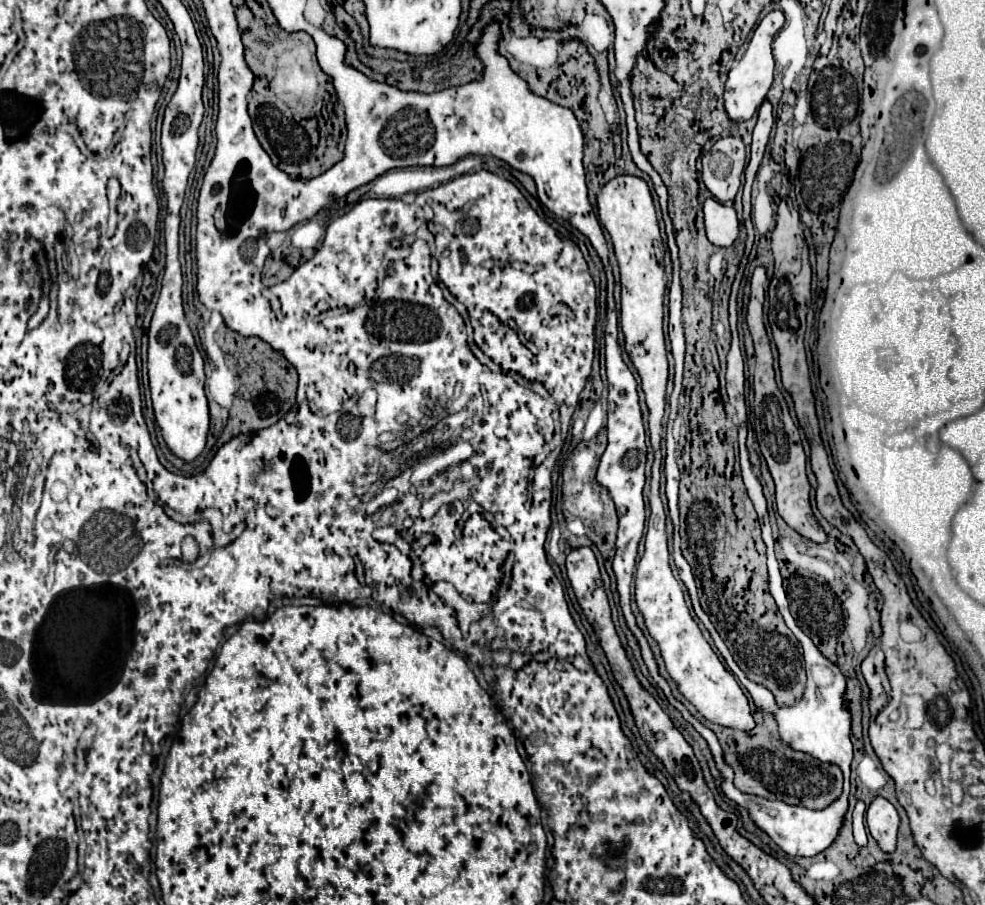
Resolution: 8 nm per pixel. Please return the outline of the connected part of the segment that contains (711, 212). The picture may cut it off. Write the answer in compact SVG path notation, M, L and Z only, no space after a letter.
M705 199L703 213L705 213L707 239L719 247L733 245L733 241L739 235L739 221L735 211L719 203L717 199Z

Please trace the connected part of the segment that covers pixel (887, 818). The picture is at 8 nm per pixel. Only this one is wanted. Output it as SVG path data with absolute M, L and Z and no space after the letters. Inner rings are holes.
M875 795L875 799L867 805L865 825L881 851L893 853L896 850L899 815L885 797Z

